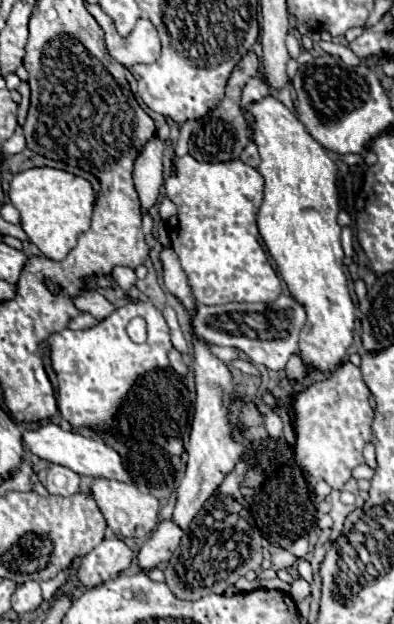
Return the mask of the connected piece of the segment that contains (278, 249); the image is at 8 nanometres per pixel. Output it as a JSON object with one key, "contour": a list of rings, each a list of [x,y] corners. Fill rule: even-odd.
{"contour":[[[269,94],[259,102],[251,102],[247,106],[247,112],[253,118],[251,122],[247,122],[247,128],[251,130],[251,140],[257,144],[261,156],[261,164],[257,170],[265,180],[263,204],[257,214],[257,228],[291,296],[305,306],[307,322],[301,330],[299,354],[311,368],[327,372],[345,356],[347,348],[353,342],[355,326],[355,304],[351,300],[347,276],[343,272],[343,248],[339,238],[341,226],[337,224],[337,166],[333,158],[325,152],[325,148],[305,130],[297,114],[291,112],[279,98]]]}

